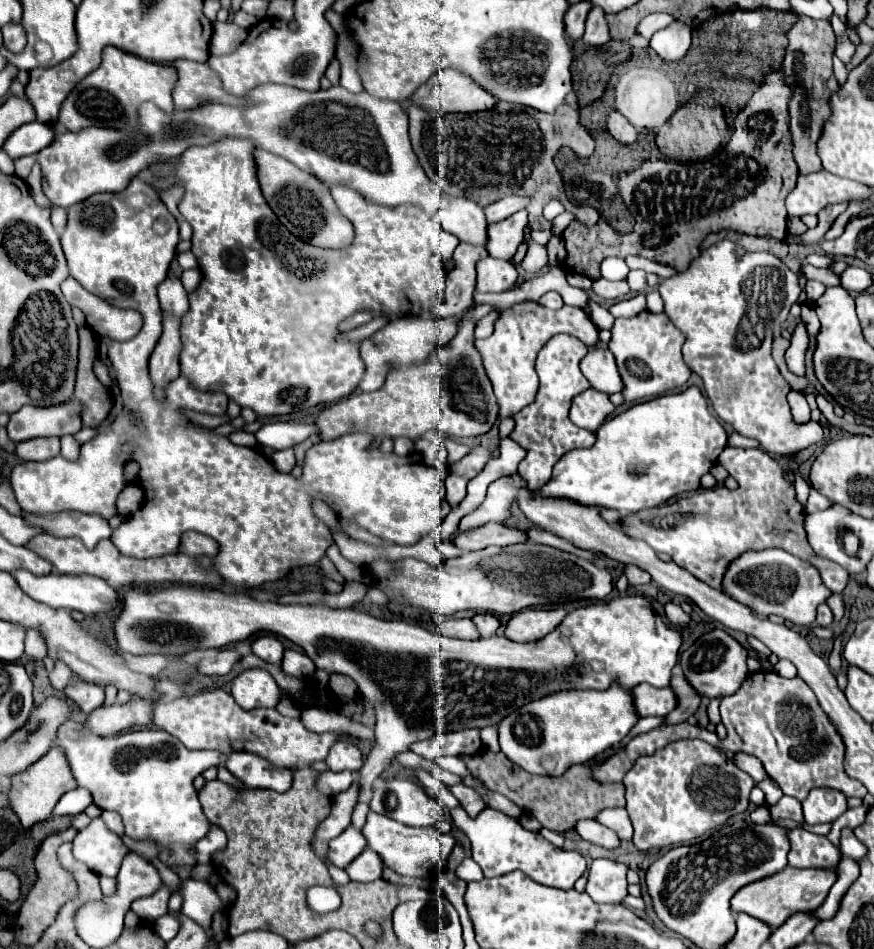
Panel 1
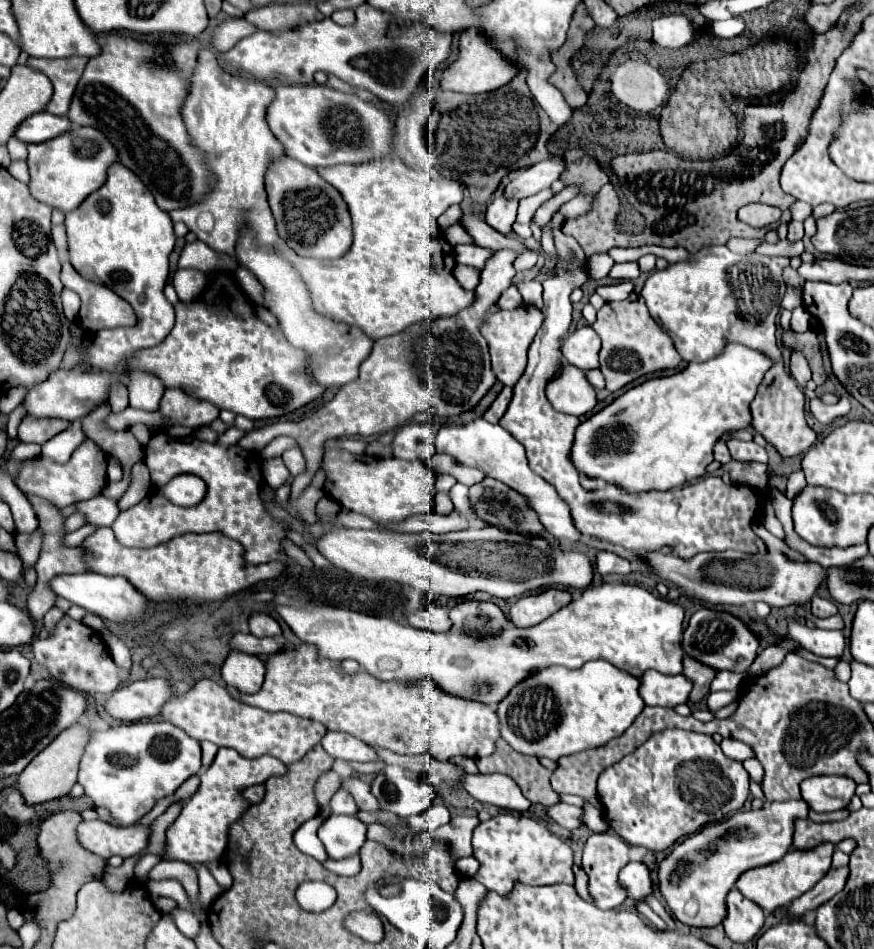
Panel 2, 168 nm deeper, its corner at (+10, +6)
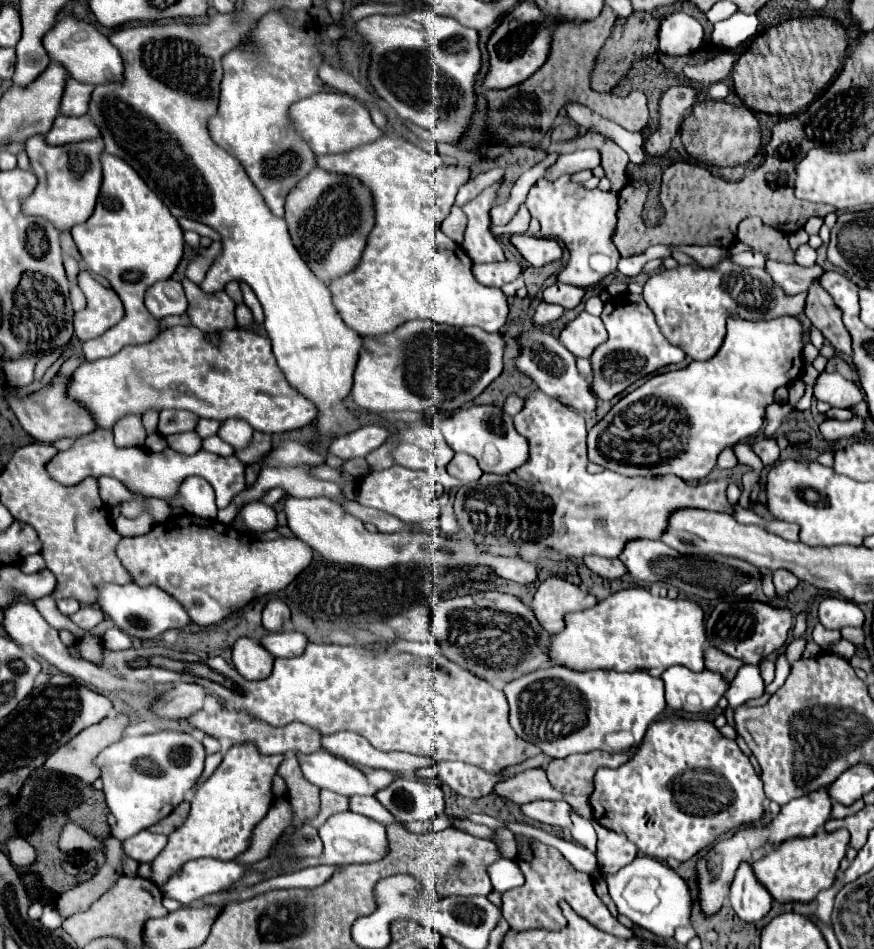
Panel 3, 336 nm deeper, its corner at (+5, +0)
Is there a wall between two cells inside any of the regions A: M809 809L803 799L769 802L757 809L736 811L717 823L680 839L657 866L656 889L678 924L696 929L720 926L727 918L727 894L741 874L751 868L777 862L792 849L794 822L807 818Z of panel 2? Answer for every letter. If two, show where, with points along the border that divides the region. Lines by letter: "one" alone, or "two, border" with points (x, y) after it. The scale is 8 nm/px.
A: one

